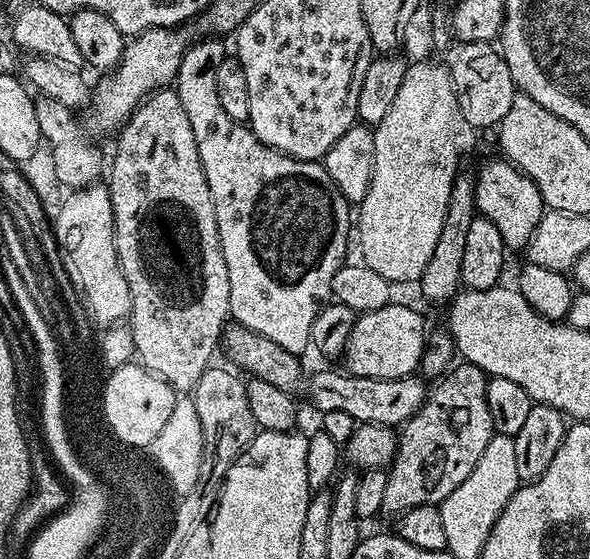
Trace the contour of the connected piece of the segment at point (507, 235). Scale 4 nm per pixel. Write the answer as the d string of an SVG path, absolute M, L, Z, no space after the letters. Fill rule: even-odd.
M495 157L489 163L484 163L480 167L480 172L474 175L474 202L477 212L483 218L489 219L494 223L498 233L502 233L502 241L505 248L520 247L527 248L528 242L532 239L532 235L538 229L538 225L542 221L545 213L544 202L538 193L538 185L534 185L534 181L528 175L524 175L515 165L508 162L503 157Z

